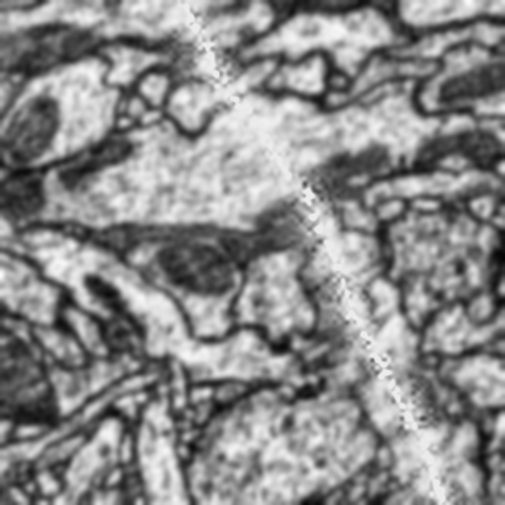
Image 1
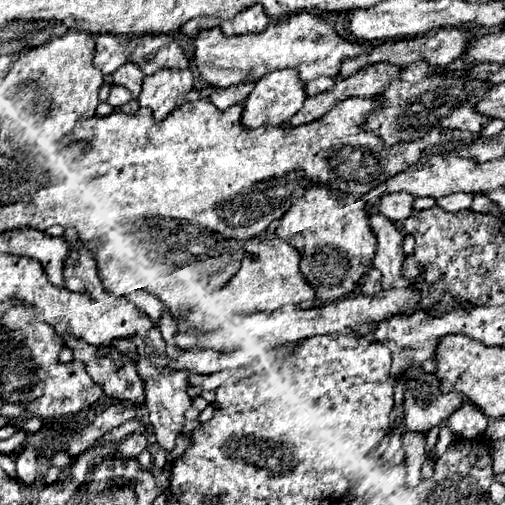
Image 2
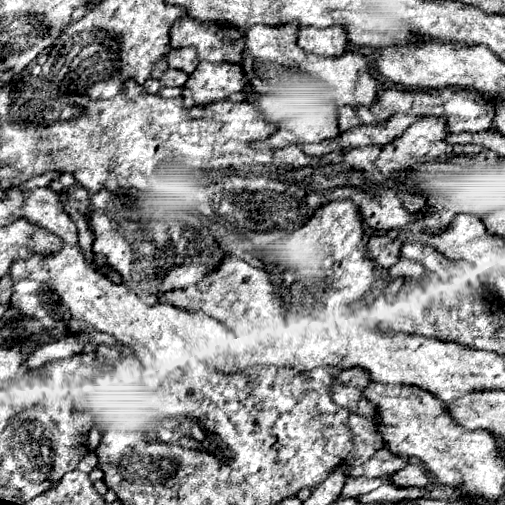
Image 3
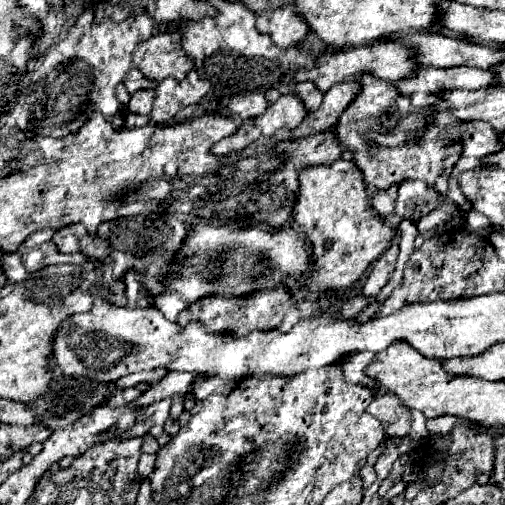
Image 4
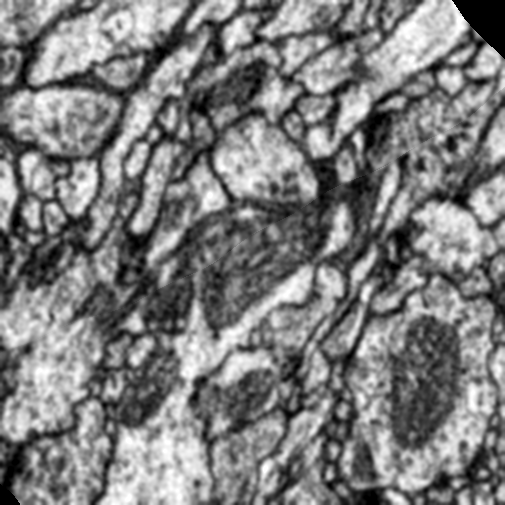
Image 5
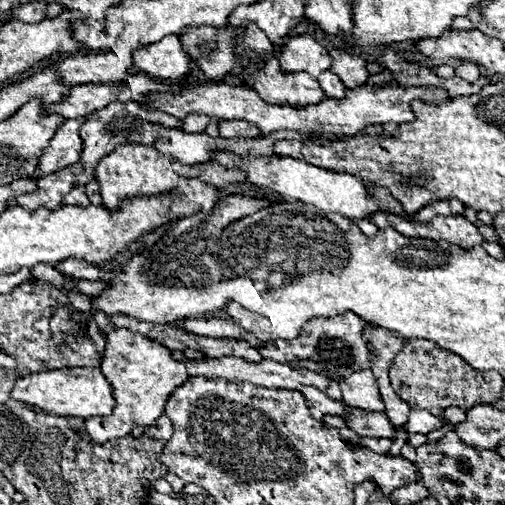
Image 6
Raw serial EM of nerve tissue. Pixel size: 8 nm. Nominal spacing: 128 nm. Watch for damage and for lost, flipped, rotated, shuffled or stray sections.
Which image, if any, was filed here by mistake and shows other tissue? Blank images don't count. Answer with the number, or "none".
none

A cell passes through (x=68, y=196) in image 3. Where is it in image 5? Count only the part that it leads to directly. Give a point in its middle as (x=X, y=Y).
(x=116, y=351)

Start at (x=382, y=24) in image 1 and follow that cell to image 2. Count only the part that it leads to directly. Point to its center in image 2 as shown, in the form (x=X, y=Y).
(x=307, y=43)

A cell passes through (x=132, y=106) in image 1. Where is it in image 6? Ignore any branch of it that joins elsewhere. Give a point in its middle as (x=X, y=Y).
(x=331, y=87)

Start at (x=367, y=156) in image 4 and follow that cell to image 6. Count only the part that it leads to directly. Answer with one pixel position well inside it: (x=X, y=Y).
(x=118, y=124)

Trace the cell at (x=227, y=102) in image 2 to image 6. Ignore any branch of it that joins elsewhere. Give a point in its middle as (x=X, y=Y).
(x=237, y=128)

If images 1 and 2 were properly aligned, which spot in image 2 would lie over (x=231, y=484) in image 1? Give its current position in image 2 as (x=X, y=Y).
(x=245, y=477)

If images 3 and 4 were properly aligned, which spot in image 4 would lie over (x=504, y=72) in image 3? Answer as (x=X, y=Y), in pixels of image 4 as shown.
(x=456, y=5)

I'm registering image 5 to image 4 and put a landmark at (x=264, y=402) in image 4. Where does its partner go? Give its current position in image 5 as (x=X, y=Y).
(x=377, y=348)

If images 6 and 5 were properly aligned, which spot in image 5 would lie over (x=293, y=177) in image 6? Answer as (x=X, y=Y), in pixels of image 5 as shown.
(x=146, y=237)

